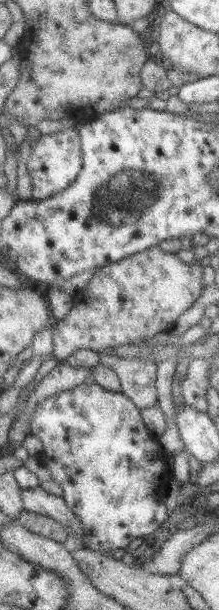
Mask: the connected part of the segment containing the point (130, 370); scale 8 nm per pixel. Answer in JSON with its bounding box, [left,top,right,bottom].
[98,354,157,409]

